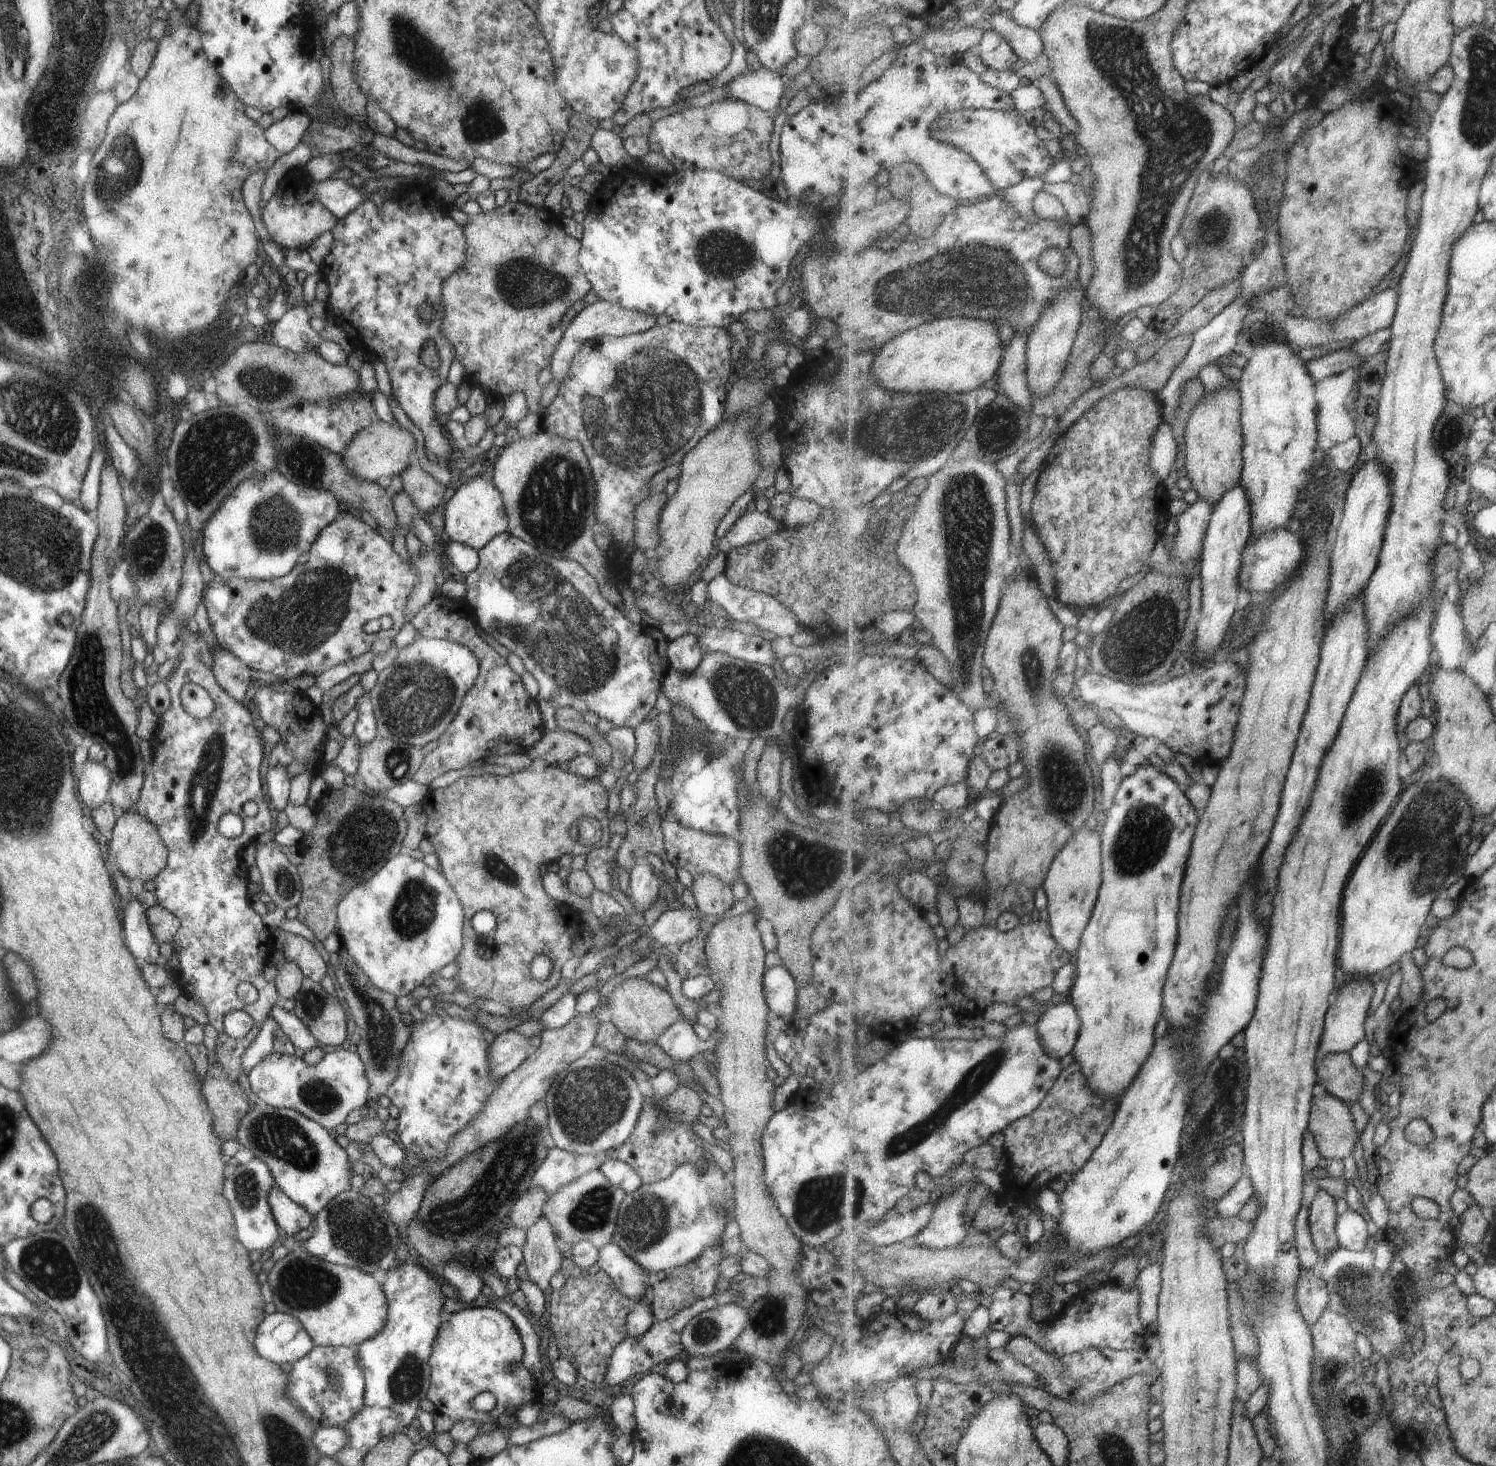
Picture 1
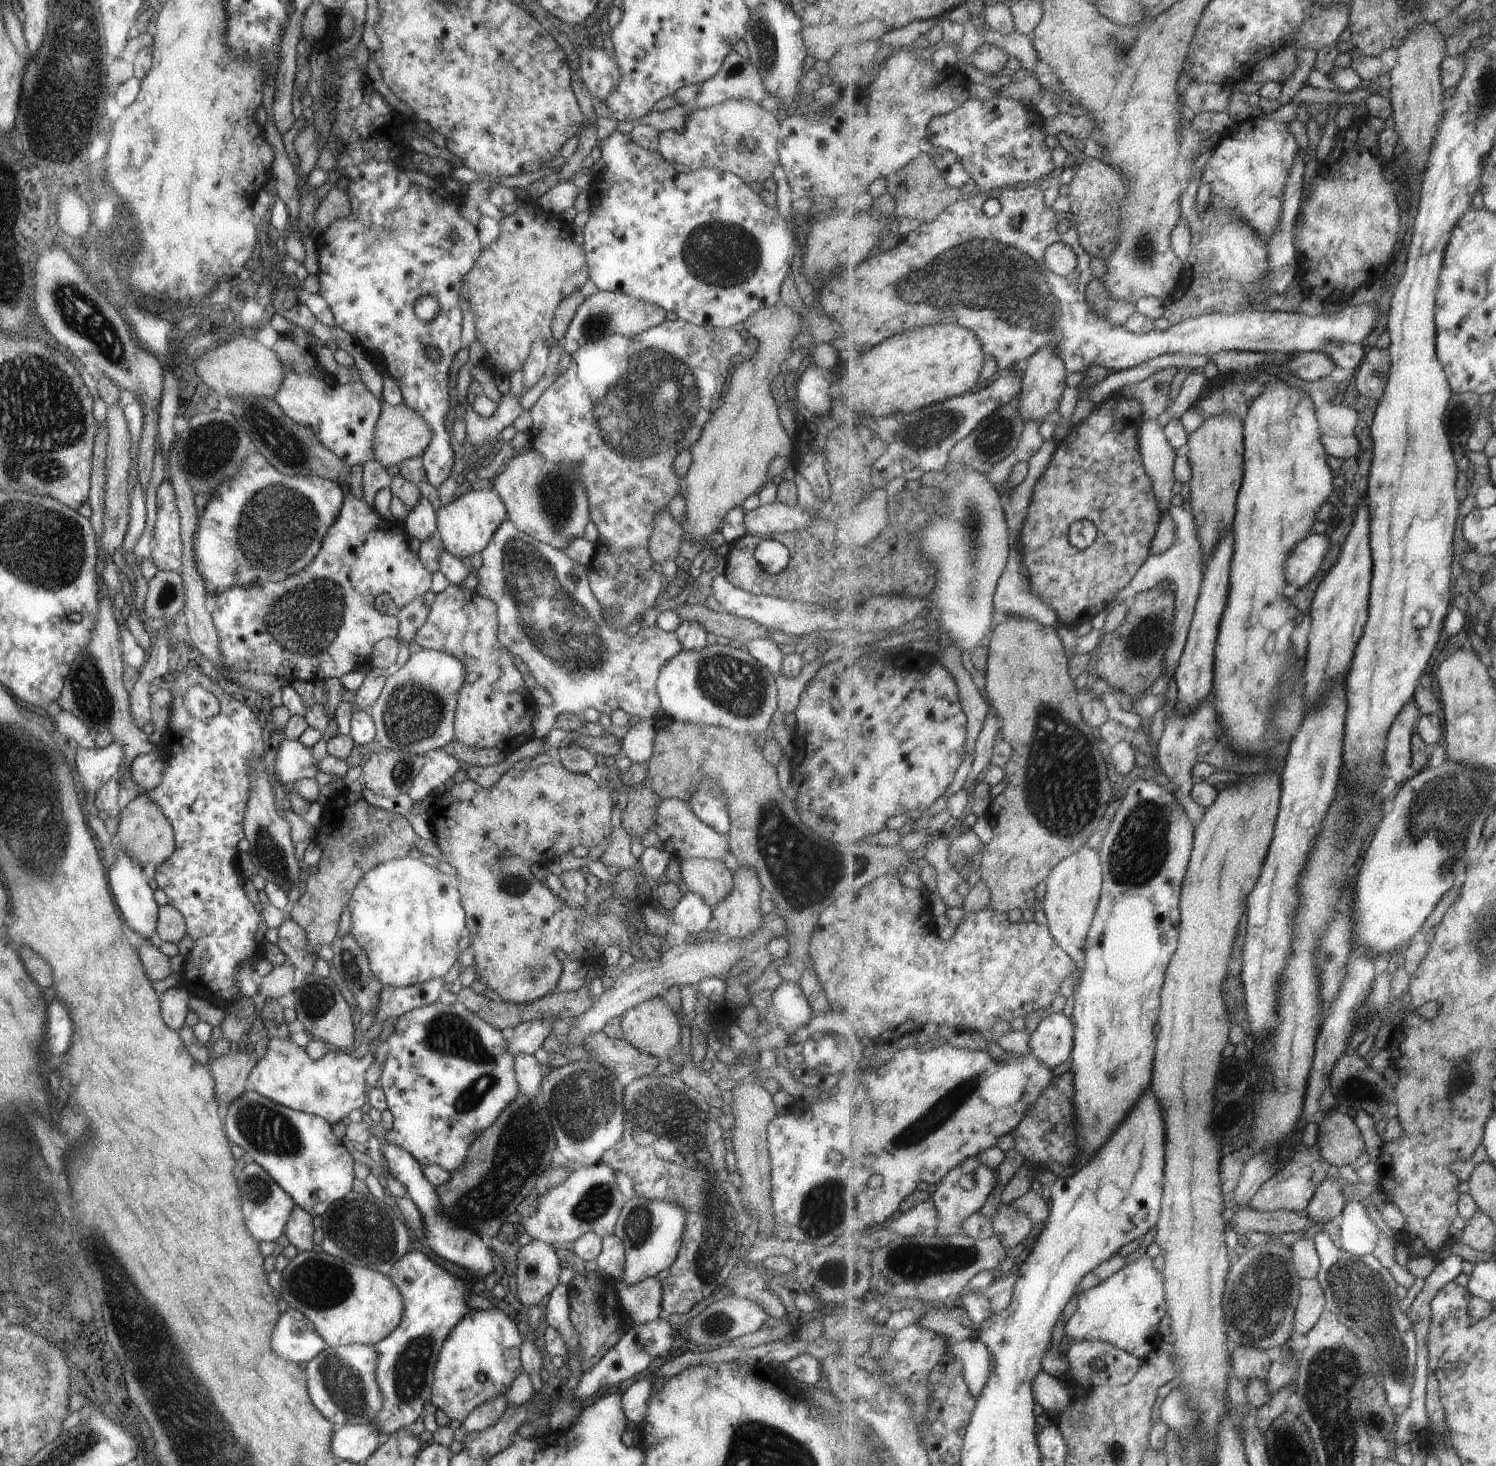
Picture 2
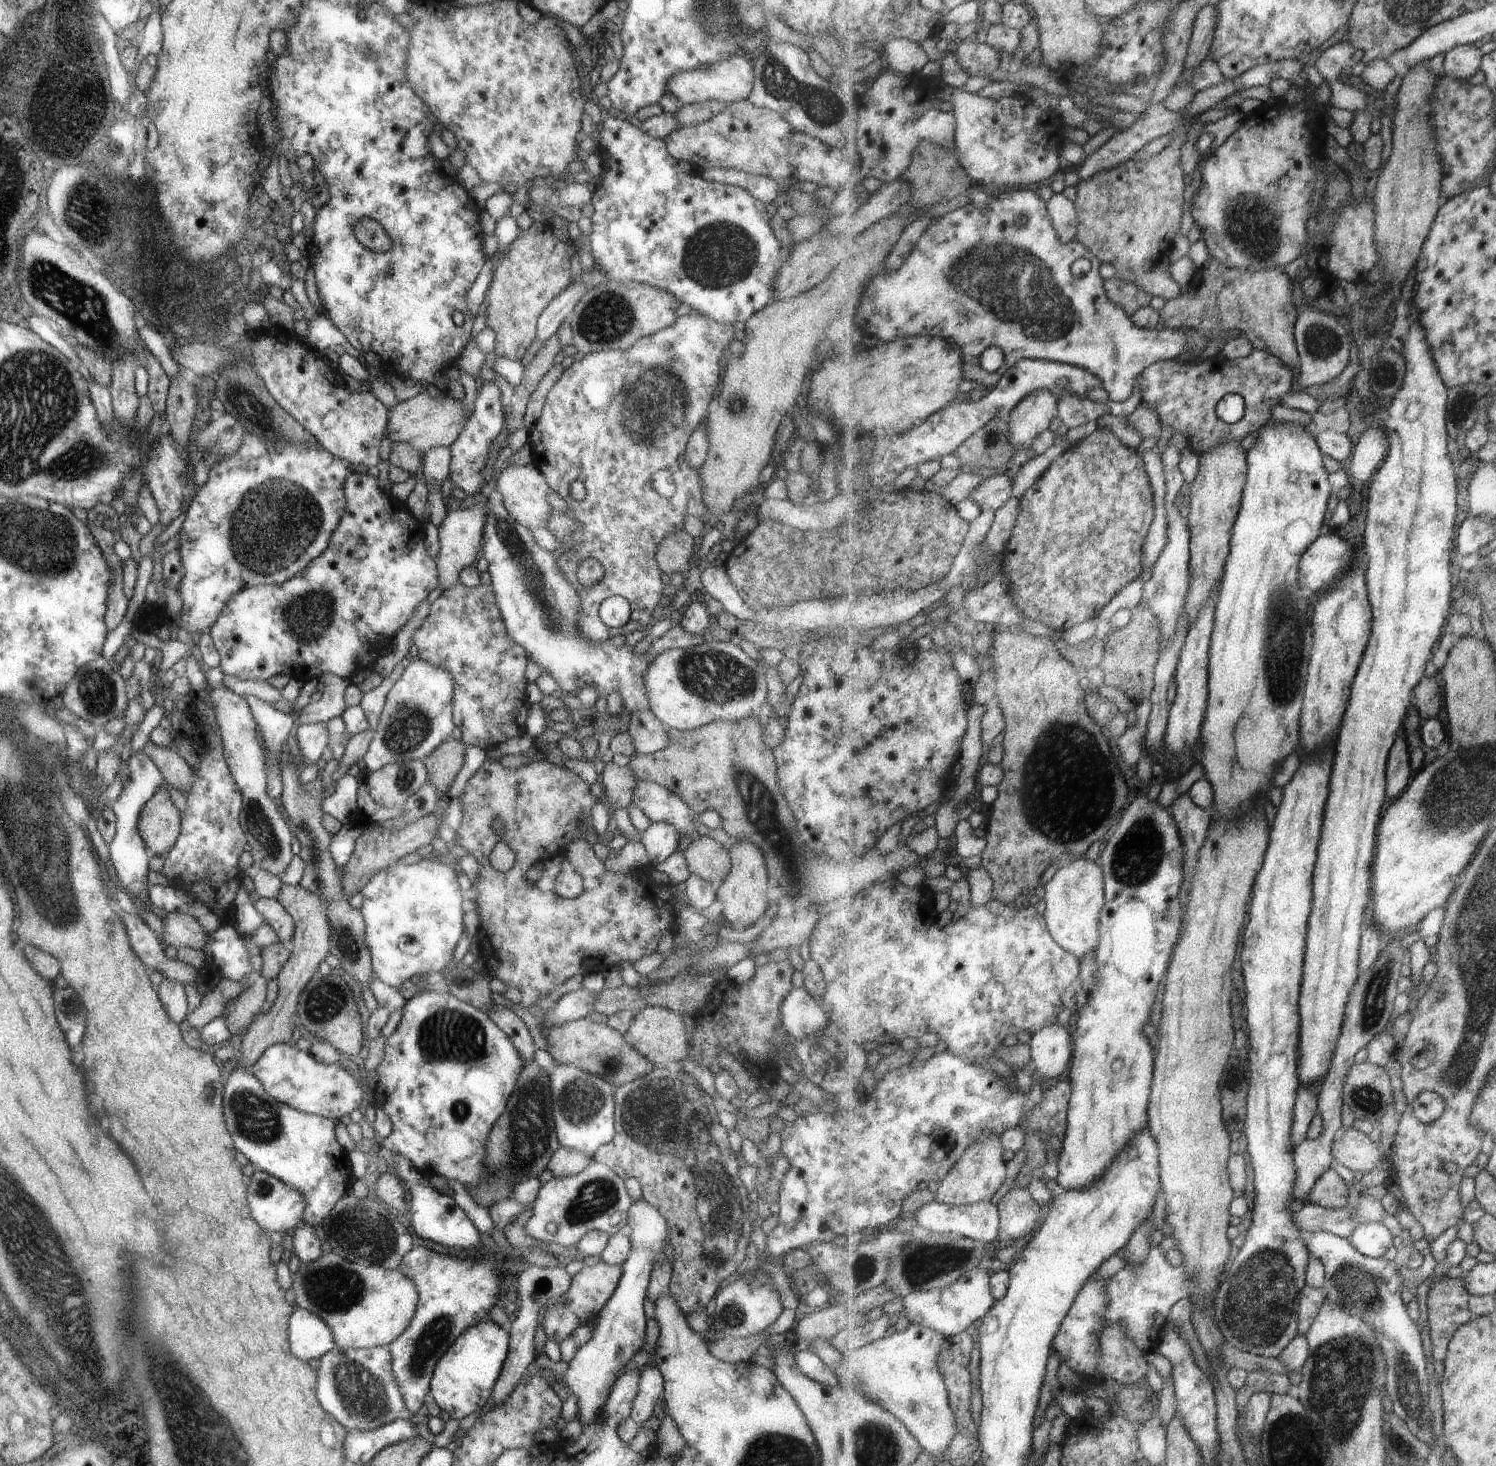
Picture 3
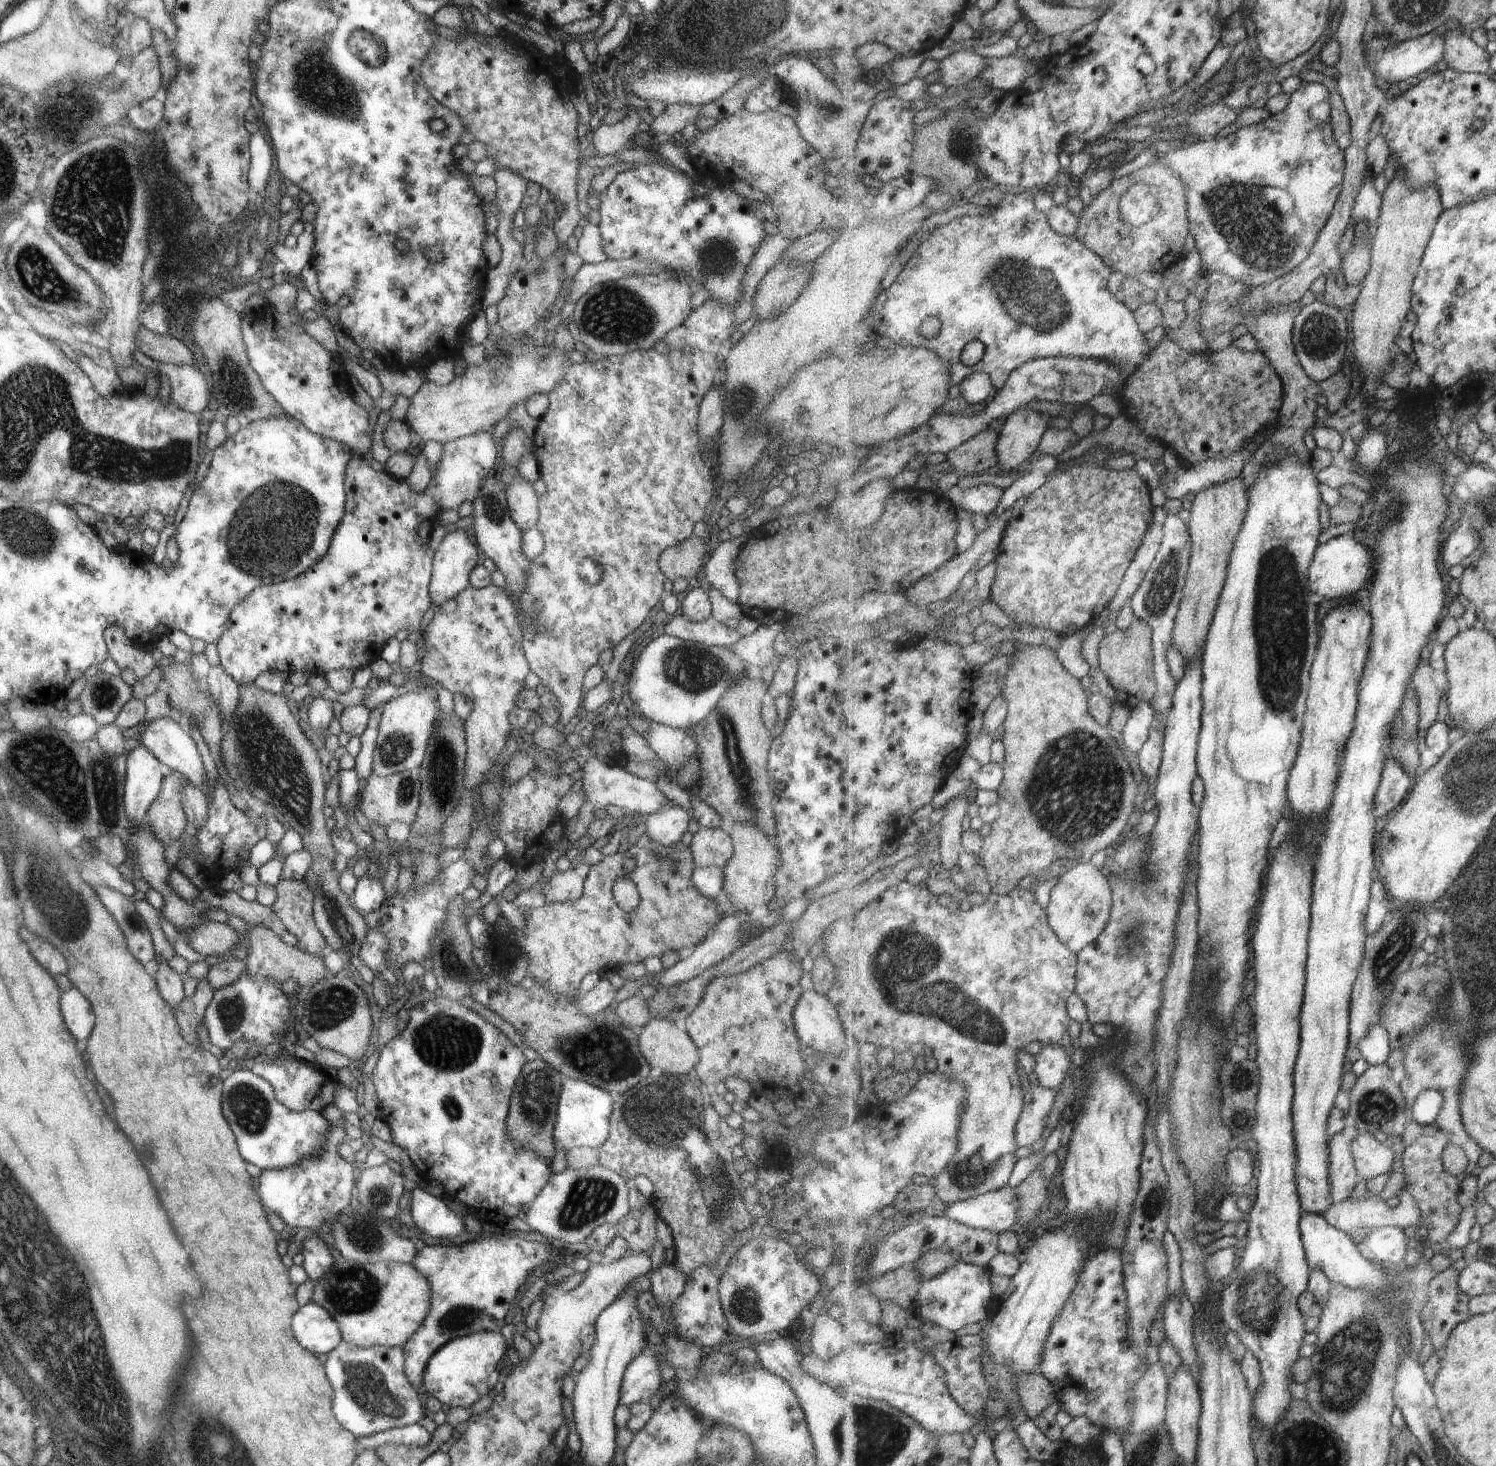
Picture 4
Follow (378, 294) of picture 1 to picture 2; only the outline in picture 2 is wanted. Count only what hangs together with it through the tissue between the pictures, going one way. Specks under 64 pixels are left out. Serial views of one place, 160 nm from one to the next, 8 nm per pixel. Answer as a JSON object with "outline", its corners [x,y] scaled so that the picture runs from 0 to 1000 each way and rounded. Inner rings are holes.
{"outline":[[[237,35],[228,44],[221,44],[221,40],[219,40],[215,61],[218,65],[220,59],[224,59],[227,67],[224,67],[224,71],[223,67],[217,66],[216,70],[221,83],[221,91],[227,95],[227,102],[224,106],[224,114],[228,117],[229,128],[233,134],[235,145],[231,149],[222,151],[216,159],[211,162],[213,173],[213,201],[221,211],[224,223],[232,226],[241,237],[249,237],[249,243],[255,244],[256,241],[257,253],[267,263],[269,275],[279,281],[285,289],[288,300],[281,312],[284,328],[292,334],[300,325],[304,313],[300,296],[296,289],[296,284],[300,279],[300,250],[303,244],[308,238],[309,214],[307,210],[307,195],[309,188],[316,183],[322,172],[322,166],[319,162],[318,154],[314,153],[305,145],[309,136],[308,132],[293,132],[293,130],[296,130],[297,127],[293,127],[292,123],[281,117],[265,116],[264,107],[267,105],[267,101],[264,100],[264,95],[260,97],[260,94],[257,94],[257,90],[261,89],[260,83],[263,83],[264,76],[255,64],[248,59],[245,49],[240,48],[240,45],[237,44]],[[281,202],[288,202],[293,206],[293,211],[287,220],[280,218],[276,213],[277,205]],[[284,236],[294,239],[293,247],[287,246],[284,243]]]}

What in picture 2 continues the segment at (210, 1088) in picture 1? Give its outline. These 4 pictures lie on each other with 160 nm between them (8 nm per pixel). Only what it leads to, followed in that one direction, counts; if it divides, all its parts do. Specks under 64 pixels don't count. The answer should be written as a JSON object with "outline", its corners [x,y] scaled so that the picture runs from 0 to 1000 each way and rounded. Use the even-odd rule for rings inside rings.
{"outline":[[[159,717],[144,720],[139,726],[143,737],[143,748],[148,759],[158,748],[166,743],[164,735],[172,723],[169,718]]]}

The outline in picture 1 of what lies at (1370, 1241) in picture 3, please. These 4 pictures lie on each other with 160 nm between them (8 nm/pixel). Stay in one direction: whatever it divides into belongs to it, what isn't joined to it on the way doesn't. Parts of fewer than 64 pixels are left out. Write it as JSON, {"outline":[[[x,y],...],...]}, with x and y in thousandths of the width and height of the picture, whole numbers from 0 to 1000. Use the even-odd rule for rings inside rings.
{"outline":[[[902,825],[895,829],[893,836],[893,842],[896,851],[903,853],[911,853],[917,843],[918,836],[912,834],[912,831]]]}

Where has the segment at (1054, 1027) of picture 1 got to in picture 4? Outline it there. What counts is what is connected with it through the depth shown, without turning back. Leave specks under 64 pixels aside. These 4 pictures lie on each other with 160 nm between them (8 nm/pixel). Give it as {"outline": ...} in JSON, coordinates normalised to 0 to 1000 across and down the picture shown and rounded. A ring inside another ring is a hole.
{"outline":[[[709,713],[697,714],[696,719],[692,721],[691,731],[695,739],[705,744],[708,743],[716,724],[716,720]]]}

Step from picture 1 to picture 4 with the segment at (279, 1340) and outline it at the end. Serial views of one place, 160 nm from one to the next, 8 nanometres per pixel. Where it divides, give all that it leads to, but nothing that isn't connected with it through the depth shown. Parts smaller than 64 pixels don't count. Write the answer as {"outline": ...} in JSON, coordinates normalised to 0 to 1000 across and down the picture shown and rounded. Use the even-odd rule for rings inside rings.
{"outline":[[[208,887],[197,895],[195,906],[199,915],[211,925],[218,924],[229,915],[226,903],[221,895]]]}

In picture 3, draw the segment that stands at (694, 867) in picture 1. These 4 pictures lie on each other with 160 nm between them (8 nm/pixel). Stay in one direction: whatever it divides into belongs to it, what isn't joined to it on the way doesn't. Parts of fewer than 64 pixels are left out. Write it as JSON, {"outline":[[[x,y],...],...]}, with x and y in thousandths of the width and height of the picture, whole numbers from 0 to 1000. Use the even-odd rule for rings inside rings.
{"outline":[[[434,533],[424,534],[422,549],[427,551],[434,561],[445,561],[454,569],[462,570],[462,572],[467,570],[462,552],[441,535]]]}

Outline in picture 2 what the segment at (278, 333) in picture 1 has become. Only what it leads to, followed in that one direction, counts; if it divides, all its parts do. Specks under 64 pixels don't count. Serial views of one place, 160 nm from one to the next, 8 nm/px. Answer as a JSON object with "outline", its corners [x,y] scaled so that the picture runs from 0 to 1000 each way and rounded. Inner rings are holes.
{"outline":[[[195,220],[192,227],[185,229],[180,239],[186,241],[189,248],[189,259],[183,274],[192,286],[207,292],[211,299],[230,317],[233,319],[242,317],[249,313],[248,300],[250,297],[249,291],[253,285],[254,276],[239,259],[238,261],[226,262],[218,255],[209,256],[208,251],[212,247],[210,232],[207,226]]]}

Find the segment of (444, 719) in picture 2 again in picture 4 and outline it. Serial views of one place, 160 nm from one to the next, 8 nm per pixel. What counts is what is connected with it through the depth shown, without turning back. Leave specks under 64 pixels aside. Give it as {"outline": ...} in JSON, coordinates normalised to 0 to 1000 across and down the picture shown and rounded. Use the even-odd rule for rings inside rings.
{"outline":[[[283,466],[281,470],[279,469],[279,472],[275,470],[269,474],[263,475],[256,480],[251,510],[249,513],[249,527],[252,529],[257,530],[268,526],[279,525],[283,516],[285,504],[293,486],[291,469],[289,466]]]}

